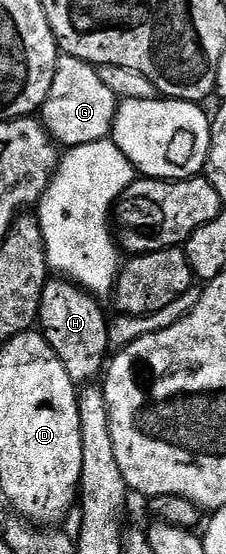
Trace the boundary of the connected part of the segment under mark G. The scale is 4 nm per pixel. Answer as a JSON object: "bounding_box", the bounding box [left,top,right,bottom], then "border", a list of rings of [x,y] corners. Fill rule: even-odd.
{"bounding_box":[41,54,117,149],"border":[[[63,54],[59,56],[53,86],[41,109],[41,123],[51,139],[64,149],[76,148],[111,136],[116,107],[117,97],[109,86],[105,86],[105,82],[101,82],[99,68],[75,56]]]}

